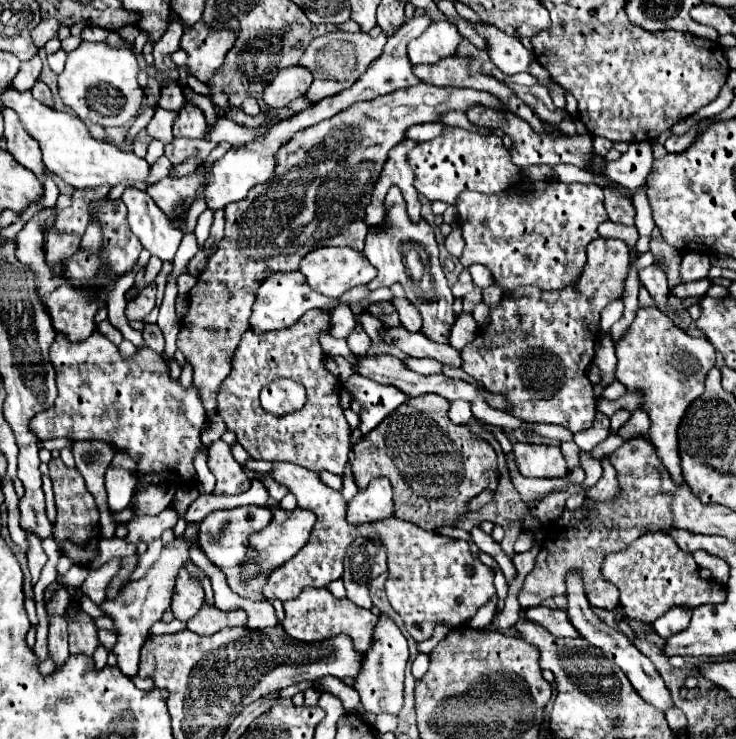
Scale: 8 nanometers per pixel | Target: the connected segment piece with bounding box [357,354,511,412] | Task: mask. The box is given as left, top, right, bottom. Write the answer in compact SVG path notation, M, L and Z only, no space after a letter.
M383 354L383 356L363 356L359 358L363 360L363 372L357 372L357 374L363 374L379 384L389 384L389 386L395 386L399 388L401 392L405 392L407 396L421 396L421 394L437 394L437 396L443 396L447 398L449 402L453 400L467 400L467 402L473 402L477 396L483 396L485 402L493 408L493 410L501 410L501 412L511 412L511 402L507 400L505 394L495 394L495 392L489 392L487 388L483 386L473 386L465 380L455 380L455 378L447 378L445 374L437 374L437 376L423 376L423 374L417 374L413 370L409 370L403 360L395 358L395 356L389 356L389 354Z

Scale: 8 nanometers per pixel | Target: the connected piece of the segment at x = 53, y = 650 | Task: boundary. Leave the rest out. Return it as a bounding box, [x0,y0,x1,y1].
[49,614,69,664]

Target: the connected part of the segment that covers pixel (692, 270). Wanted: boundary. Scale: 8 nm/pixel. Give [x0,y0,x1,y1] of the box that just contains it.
[679,252,711,282]

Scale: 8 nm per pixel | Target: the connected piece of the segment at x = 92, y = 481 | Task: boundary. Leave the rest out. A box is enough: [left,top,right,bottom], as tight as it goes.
[71,442,115,516]

